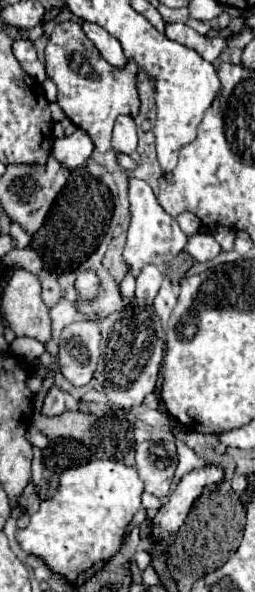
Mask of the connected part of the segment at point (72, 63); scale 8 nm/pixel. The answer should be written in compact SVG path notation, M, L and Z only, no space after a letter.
M70 19L56 25L46 47L46 73L58 85L58 105L64 109L66 117L86 131L92 137L94 147L102 153L112 147L110 139L116 117L134 117L138 113L140 99L136 89L136 63L128 61L124 69L112 67L100 57L98 49L94 49L94 43L86 37L78 21Z

